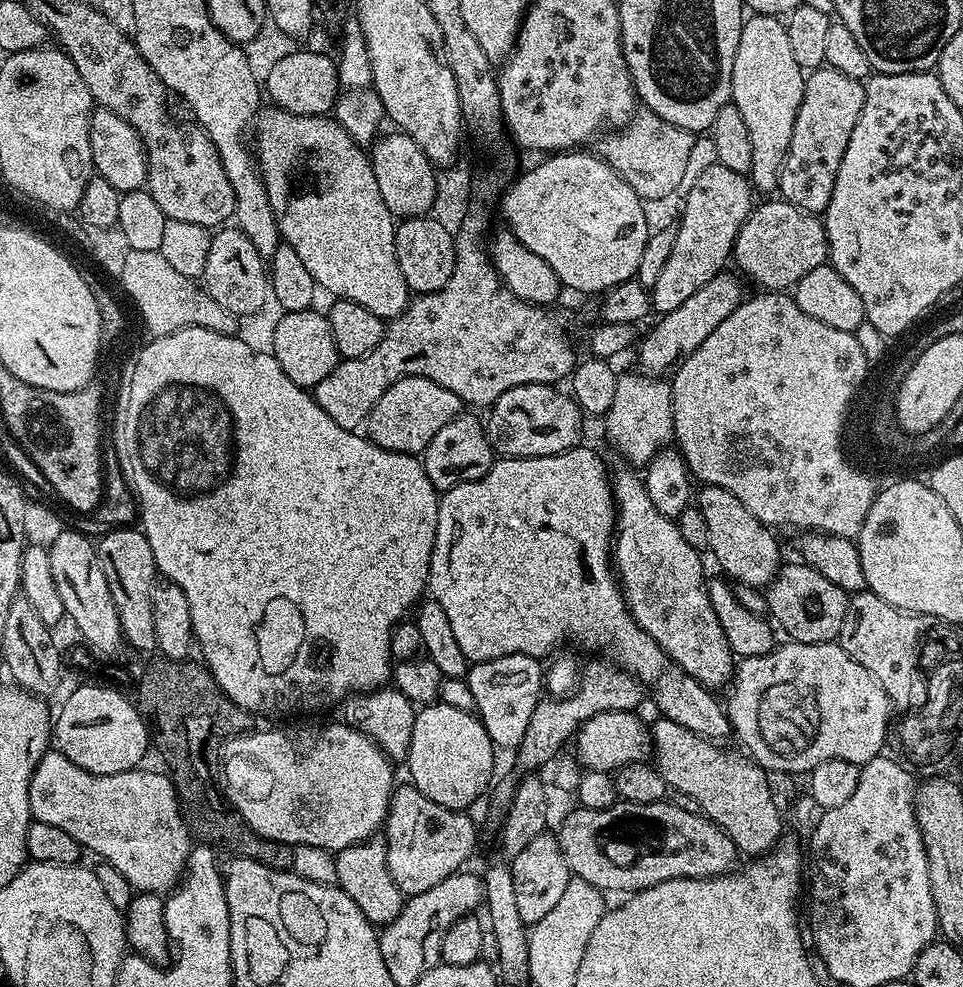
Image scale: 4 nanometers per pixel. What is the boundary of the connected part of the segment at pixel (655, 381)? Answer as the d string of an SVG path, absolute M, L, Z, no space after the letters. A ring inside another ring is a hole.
M633 372L618 374L613 405L604 417L604 423L613 446L627 459L625 461L644 466L669 443L670 438L673 439L672 387L665 379Z

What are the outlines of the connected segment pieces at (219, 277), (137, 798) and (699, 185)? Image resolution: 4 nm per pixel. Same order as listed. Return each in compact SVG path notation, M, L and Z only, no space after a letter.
M224 226L212 232L202 284L210 298L230 315L237 318L254 315L270 293L270 268L244 232L235 226Z
M49 750L38 762L30 778L30 810L32 820L50 822L58 830L66 830L70 838L79 842L81 849L93 852L103 863L118 866L118 871L125 876L126 882L136 892L159 892L168 894L181 883L188 866L188 857L194 847L190 839L188 826L180 815L180 803L176 801L176 788L163 771L160 772L119 772L95 776L82 766L74 766L58 750Z
M709 162L696 177L691 177L690 183L687 185L688 193L684 196L684 213L680 216L680 225L675 225L676 237L674 238L673 250L666 259L666 266L662 268L662 272L658 275L658 280L654 282L650 289L652 297L652 307L657 313L663 314L674 310L677 306L682 306L682 302L686 302L686 298L690 298L690 294L694 294L694 290L698 290L702 286L706 286L706 282L710 282L710 278L714 278L718 273L725 271L726 265L729 263L732 255L732 247L738 238L738 230L746 222L748 213L754 207L754 189L750 183L749 177L743 172L735 172L728 169L727 166L715 162Z

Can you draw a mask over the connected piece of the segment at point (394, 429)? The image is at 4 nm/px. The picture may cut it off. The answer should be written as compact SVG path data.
M403 376L372 405L372 413L366 421L366 436L391 452L420 454L434 438L434 434L438 434L446 422L461 415L461 412L462 402L454 390L446 390L446 386L438 386L438 382L430 378Z

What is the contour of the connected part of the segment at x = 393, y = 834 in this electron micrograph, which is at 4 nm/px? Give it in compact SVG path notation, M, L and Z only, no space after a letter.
M408 782L393 791L382 835L388 843L386 858L390 876L405 897L422 894L422 890L438 886L438 882L450 878L467 865L464 863L476 848L476 828L468 815L467 811L430 802L426 794Z

